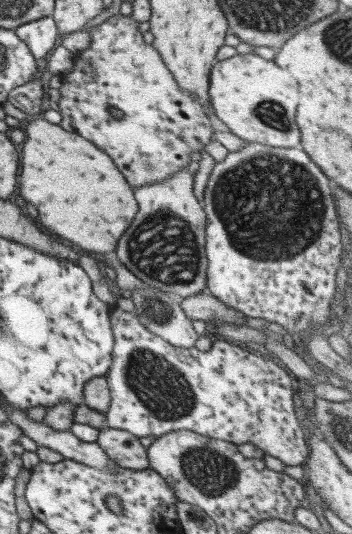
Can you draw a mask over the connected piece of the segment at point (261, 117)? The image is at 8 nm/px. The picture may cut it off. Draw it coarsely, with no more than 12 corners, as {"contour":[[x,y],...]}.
{"contour":[[254,53],[215,62],[212,114],[237,138],[299,144],[297,86]]}

